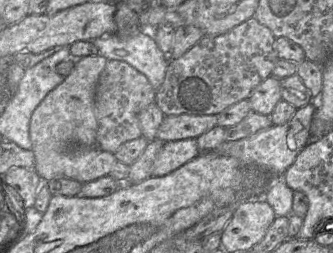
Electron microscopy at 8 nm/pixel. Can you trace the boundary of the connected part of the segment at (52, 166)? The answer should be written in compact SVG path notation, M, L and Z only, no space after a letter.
M100 55L75 58L75 65L64 81L50 91L34 110L29 125L31 150L35 155L34 170L43 181L55 178L70 178L86 183L109 175L116 157L101 150L97 144L98 122L95 111L95 93L99 76L106 66L107 59Z

